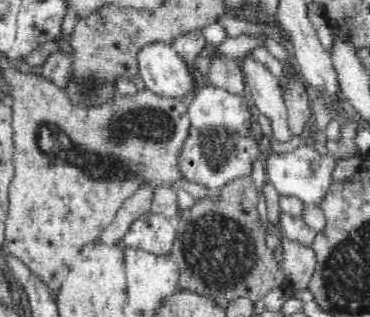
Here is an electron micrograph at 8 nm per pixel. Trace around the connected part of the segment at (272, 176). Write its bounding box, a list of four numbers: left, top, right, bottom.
[266,144,335,207]

